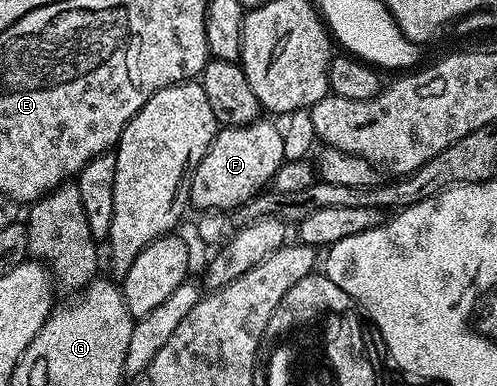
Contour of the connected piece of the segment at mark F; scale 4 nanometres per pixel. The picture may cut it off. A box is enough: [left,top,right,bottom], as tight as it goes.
[190,119,285,211]

